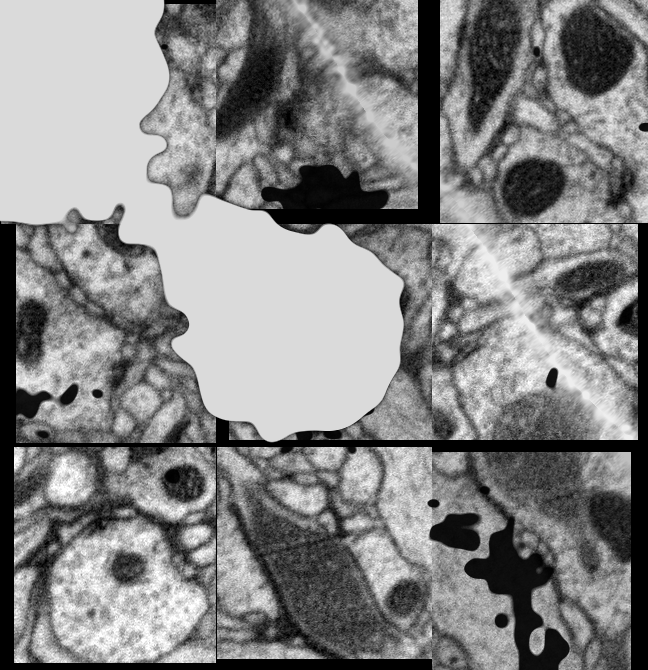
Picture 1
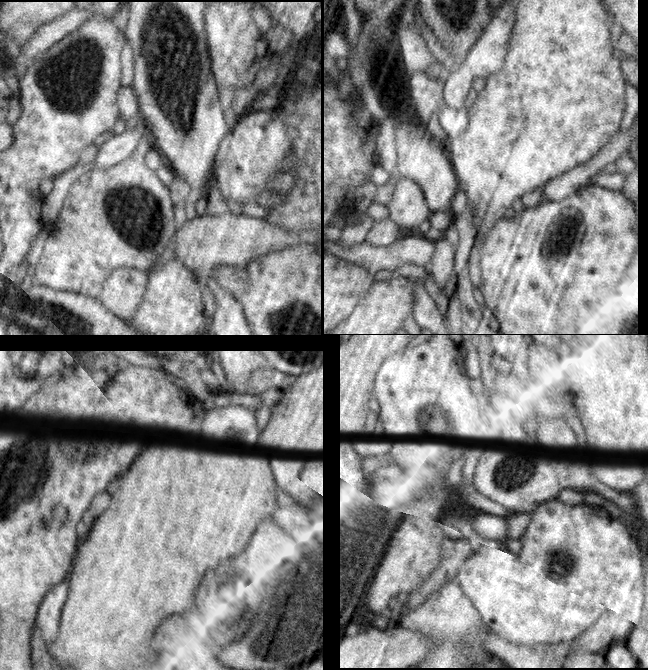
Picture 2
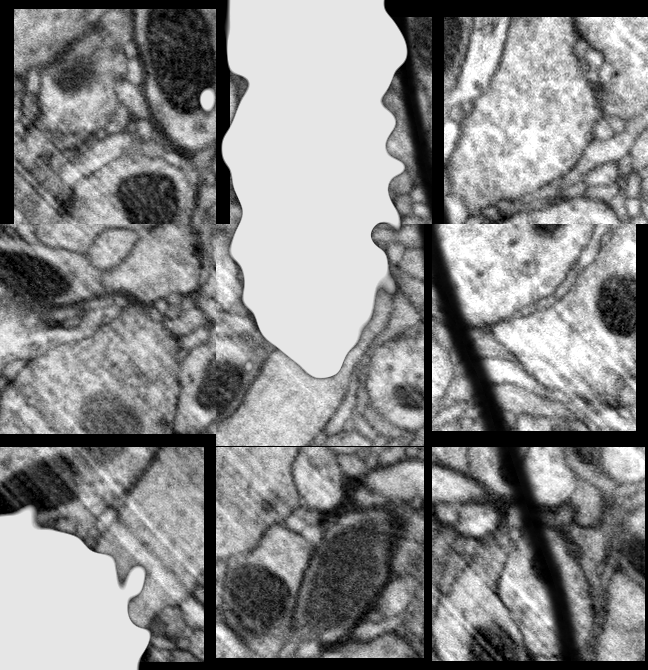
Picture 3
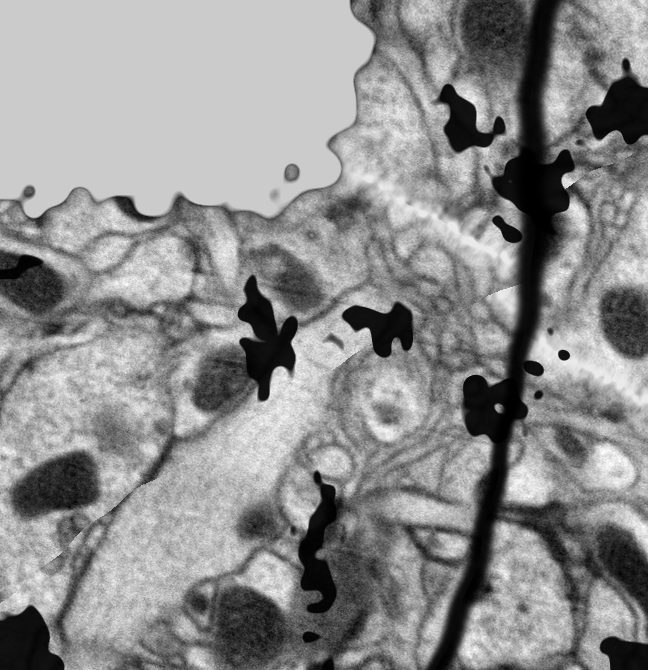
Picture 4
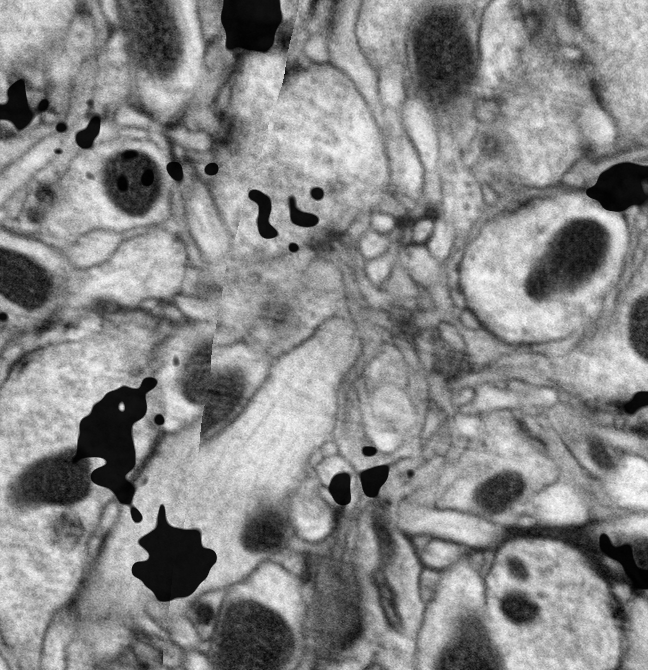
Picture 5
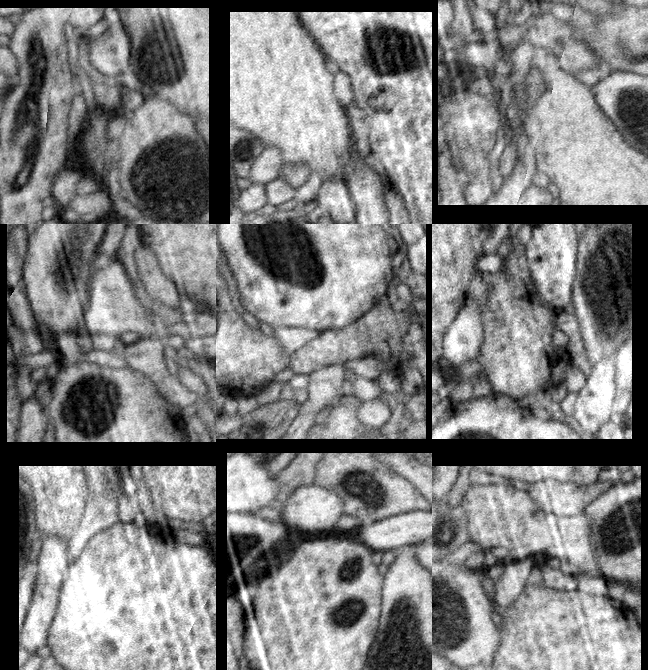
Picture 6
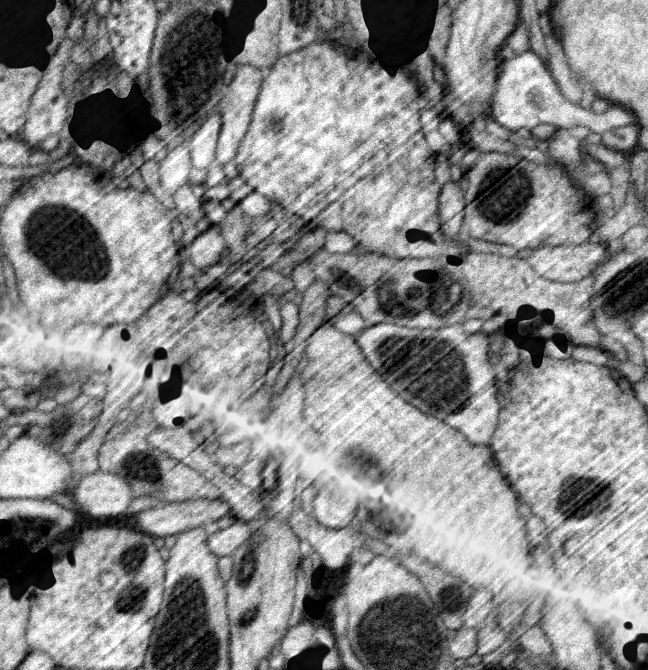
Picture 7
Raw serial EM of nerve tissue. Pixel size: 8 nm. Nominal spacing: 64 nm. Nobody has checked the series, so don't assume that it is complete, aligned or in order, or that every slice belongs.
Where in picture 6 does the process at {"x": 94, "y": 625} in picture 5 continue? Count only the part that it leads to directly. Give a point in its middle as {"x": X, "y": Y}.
{"x": 334, "y": 195}

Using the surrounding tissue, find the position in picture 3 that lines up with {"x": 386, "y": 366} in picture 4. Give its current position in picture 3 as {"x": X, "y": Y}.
{"x": 407, "y": 350}

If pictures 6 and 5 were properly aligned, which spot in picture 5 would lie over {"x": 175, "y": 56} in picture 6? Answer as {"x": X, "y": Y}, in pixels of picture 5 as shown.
{"x": 249, "y": 524}

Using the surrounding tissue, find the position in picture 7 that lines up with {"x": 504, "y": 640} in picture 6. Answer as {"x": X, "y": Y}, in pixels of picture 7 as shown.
{"x": 501, "y": 406}

